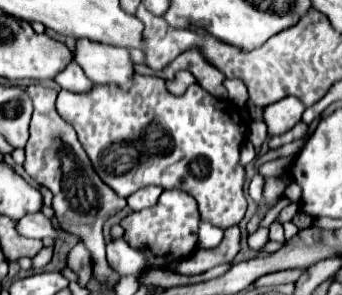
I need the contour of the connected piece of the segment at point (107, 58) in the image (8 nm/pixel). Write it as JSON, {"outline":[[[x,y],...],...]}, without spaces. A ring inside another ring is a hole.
{"outline":[[[80,39],[74,49],[74,61],[96,85],[114,83],[128,91],[134,83],[136,71],[126,49]]]}

